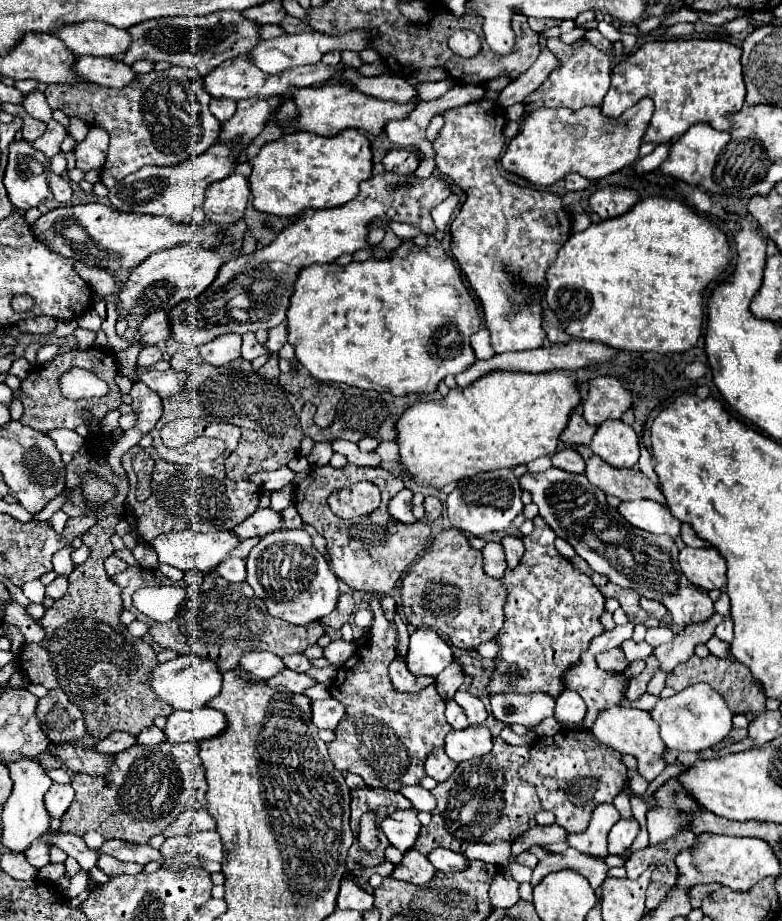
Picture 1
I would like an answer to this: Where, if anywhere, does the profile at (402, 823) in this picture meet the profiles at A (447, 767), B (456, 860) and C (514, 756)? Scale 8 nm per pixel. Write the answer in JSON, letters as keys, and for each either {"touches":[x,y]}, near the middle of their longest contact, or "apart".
{"A":"apart","B":"apart","C":{"touches":[418,837]}}

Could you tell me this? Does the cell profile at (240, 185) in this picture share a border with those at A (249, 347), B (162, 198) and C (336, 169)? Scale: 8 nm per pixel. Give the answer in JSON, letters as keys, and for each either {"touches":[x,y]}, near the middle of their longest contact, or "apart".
{"A":"apart","B":{"touches":[205,192]},"C":{"touches":[249,189]}}

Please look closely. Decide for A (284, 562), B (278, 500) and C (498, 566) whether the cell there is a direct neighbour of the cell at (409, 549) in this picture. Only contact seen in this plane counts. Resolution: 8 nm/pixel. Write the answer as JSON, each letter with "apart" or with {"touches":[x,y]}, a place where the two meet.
{"A":{"touches":[333,570]},"B":{"touches":[292,496]},"C":"apart"}

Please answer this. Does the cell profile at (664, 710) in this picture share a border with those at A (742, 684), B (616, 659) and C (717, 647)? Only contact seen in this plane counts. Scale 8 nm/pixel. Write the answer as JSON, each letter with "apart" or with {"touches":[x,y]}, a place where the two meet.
{"A":{"touches":[711,689]},"B":"apart","C":"apart"}

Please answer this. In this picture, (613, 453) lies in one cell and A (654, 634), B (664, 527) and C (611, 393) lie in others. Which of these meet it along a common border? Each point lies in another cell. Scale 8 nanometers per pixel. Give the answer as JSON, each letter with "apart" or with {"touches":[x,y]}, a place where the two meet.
{"A":"apart","B":"apart","C":{"touches":[607,420]}}

